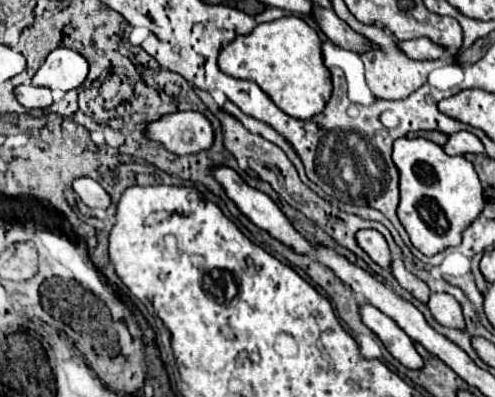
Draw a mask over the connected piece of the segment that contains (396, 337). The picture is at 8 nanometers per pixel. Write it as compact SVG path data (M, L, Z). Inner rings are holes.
M368 302L360 304L360 314L362 314L362 322L382 340L386 350L402 366L406 366L408 370L416 370L416 372L420 372L420 368L424 368L424 360L416 352L414 342L408 340L408 336L404 336L404 332L400 332L400 326L390 316L382 314L378 308L374 308Z

